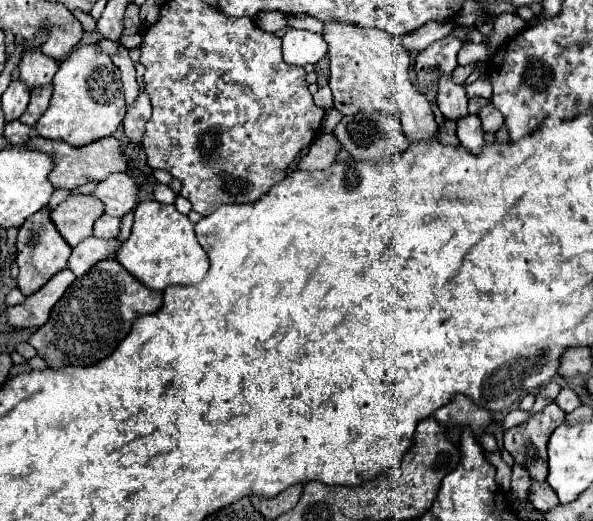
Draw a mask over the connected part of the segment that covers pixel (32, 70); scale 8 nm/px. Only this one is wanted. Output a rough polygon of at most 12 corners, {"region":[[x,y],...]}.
{"region":[[41,48],[21,54],[21,80],[29,88],[45,86],[57,62]]}

